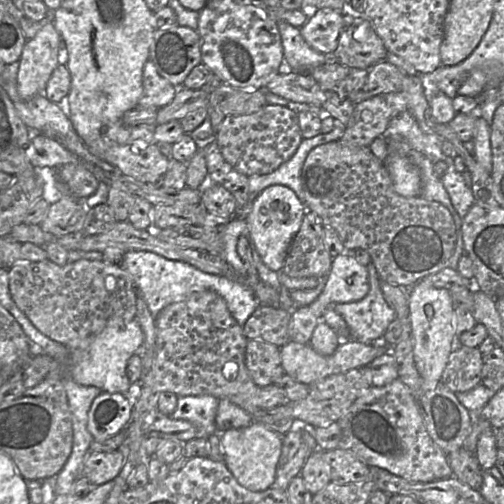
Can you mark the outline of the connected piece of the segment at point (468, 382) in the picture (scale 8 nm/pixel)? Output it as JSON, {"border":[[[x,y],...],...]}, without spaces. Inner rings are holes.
{"border":[[[459,346],[450,354],[441,381],[454,393],[467,392],[481,383],[483,354],[478,347]]]}

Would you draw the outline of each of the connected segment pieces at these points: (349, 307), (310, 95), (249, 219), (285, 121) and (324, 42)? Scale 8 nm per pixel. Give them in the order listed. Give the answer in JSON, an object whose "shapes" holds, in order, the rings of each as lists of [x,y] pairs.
{"shapes":[[[[371,262],[368,269],[369,292],[360,301],[336,303],[334,310],[345,320],[350,338],[362,343],[379,342],[388,326],[396,319],[395,311],[384,299],[381,278]]],[[[285,62],[264,89],[290,102],[306,103],[319,109],[326,98],[325,91],[307,72],[296,72]]],[[[283,185],[265,188],[246,210],[245,221],[248,225],[249,243],[253,242],[263,263],[273,271],[281,271],[293,237],[299,231],[306,206],[295,192]]],[[[272,104],[249,115],[226,116],[215,136],[224,159],[248,177],[275,171],[295,154],[303,140],[297,112],[287,106]]],[[[315,7],[308,17],[306,23],[299,28],[301,36],[317,52],[332,54],[343,25],[343,12]]]]}

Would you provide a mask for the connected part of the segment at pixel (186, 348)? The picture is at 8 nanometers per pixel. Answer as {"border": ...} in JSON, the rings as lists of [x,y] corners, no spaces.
{"border":[[[203,290],[194,292],[189,295],[185,300],[172,303],[166,306],[155,319],[155,328],[156,328],[156,351],[155,357],[153,361],[152,370],[147,374],[142,374],[142,365],[141,365],[141,376],[138,380],[144,381],[149,387],[152,388],[154,392],[163,392],[170,391],[175,393],[177,396],[187,396],[187,395],[202,395],[208,394],[217,397],[218,399],[226,398],[247,411],[252,416],[253,422],[253,414],[260,409],[258,407],[258,389],[259,387],[254,383],[247,367],[245,364],[245,351],[247,345],[247,338],[244,335],[243,327],[237,323],[237,321],[233,318],[231,313],[227,308],[226,301],[222,296],[217,294],[212,290]]]}

